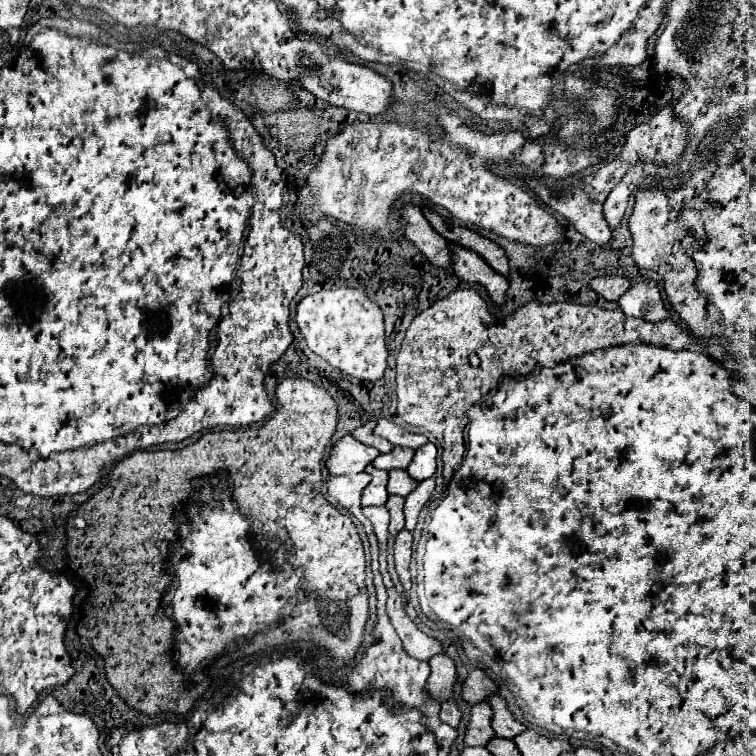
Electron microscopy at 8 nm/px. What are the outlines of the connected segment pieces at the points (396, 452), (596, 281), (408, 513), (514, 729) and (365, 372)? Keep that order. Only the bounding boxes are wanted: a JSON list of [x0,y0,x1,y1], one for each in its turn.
[[373,446,413,470],[589,276,631,302],[405,478,435,530],[487,694,527,740],[297,288,387,380]]

